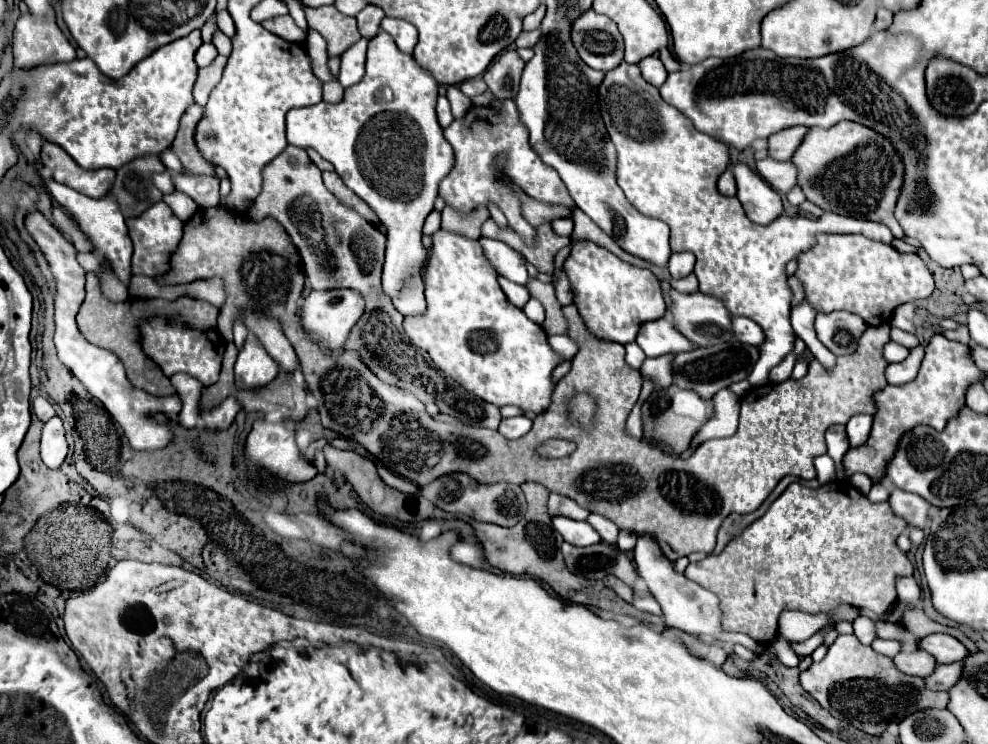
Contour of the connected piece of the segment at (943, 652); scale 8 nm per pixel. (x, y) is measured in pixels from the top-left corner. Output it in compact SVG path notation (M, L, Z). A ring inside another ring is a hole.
M933 633L933 635L925 637L919 643L919 649L933 655L937 663L955 663L967 655L965 647L955 637L945 635L945 633Z

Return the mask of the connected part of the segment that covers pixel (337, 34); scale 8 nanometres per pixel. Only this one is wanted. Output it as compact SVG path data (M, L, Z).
M303 5L303 9L305 9L309 27L319 31L325 37L329 57L341 55L349 45L353 45L361 39L355 17L347 17L347 15L339 13L333 5L323 5L317 9Z

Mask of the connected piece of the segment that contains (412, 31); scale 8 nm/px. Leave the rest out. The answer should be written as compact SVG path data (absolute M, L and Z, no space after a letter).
M385 17L385 19L381 21L381 29L387 31L387 33L393 37L393 41L397 43L397 47L399 47L403 53L411 53L411 51L413 51L415 43L417 43L417 29L415 29L411 23L407 23L407 21L403 21L403 19Z

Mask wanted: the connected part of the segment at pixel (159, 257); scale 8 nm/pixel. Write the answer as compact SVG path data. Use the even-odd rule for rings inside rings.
M159 201L157 205L149 207L141 217L137 219L129 219L127 221L129 231L131 231L131 239L135 245L135 253L133 253L133 273L141 273L147 277L157 277L161 273L167 271L169 265L169 257L171 253L177 249L177 243L183 235L183 223L179 223L179 219L173 215L173 211Z

